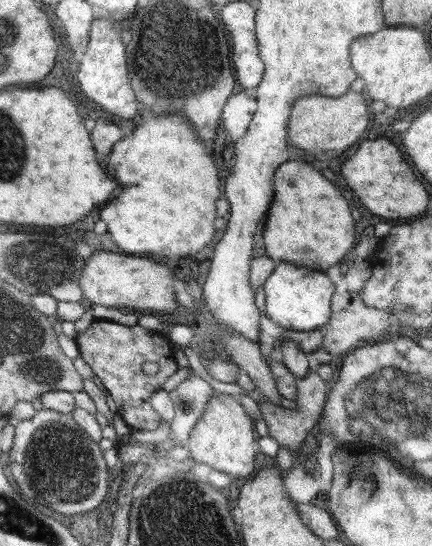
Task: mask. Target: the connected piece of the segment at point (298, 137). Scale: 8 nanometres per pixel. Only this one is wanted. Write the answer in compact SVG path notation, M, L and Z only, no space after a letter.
M350 91L339 99L319 95L309 95L297 99L292 108L289 120L289 139L291 143L305 151L345 151L351 143L355 143L369 125L369 111L361 92Z

